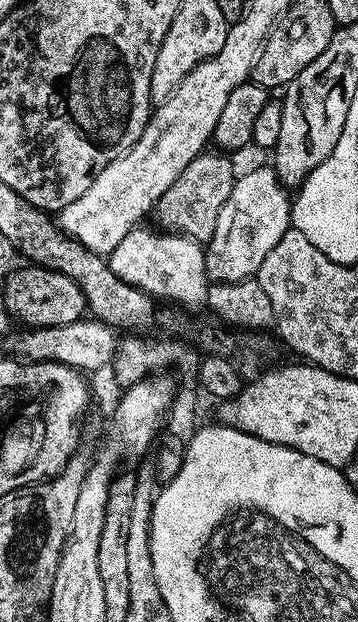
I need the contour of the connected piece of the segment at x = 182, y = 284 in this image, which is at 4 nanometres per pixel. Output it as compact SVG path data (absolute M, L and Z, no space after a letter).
M139 224L107 256L111 272L127 284L152 294L154 299L174 298L174 303L182 307L204 307L209 301L211 285L205 267L205 246L194 238L185 238L181 234L162 232L160 229L148 230L145 224Z

